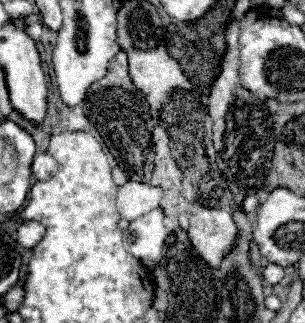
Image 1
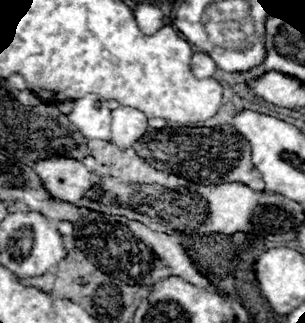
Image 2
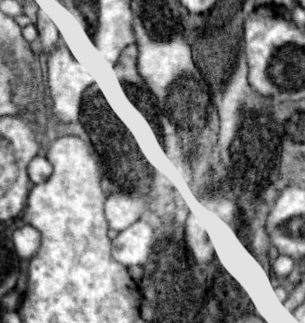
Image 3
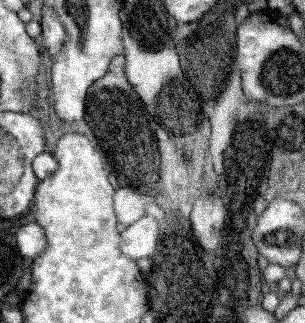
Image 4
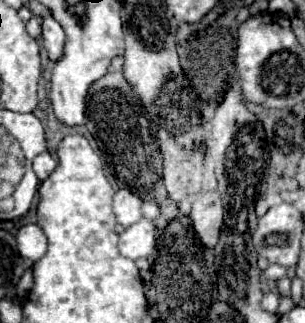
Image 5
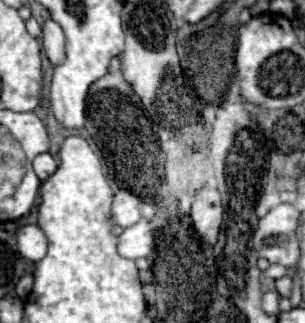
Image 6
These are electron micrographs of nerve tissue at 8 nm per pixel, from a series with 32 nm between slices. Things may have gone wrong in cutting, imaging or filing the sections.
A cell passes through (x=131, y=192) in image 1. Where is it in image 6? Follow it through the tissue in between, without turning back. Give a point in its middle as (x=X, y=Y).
(x=125, y=212)

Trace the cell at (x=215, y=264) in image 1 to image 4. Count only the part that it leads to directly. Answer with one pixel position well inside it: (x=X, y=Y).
(x=208, y=217)

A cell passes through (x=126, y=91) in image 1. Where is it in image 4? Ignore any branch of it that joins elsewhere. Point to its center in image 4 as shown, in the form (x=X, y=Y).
(x=120, y=120)

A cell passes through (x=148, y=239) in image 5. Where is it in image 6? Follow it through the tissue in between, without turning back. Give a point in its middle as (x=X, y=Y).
(x=138, y=242)

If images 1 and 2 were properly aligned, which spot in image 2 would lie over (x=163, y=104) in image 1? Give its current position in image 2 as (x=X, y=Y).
(x=197, y=199)

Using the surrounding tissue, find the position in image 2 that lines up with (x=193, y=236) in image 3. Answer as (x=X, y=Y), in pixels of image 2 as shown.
(x=69, y=168)

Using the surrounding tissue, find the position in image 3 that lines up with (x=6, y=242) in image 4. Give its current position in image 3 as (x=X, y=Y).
(x=3, y=245)

